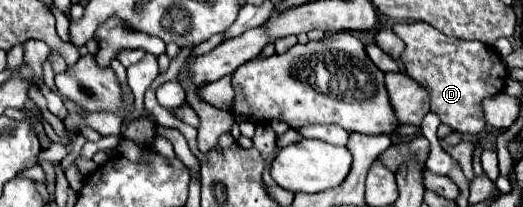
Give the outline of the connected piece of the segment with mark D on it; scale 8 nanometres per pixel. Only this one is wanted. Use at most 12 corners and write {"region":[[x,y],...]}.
{"region":[[401,22],[401,62],[459,134],[485,128],[481,100],[507,68],[483,42]]}

